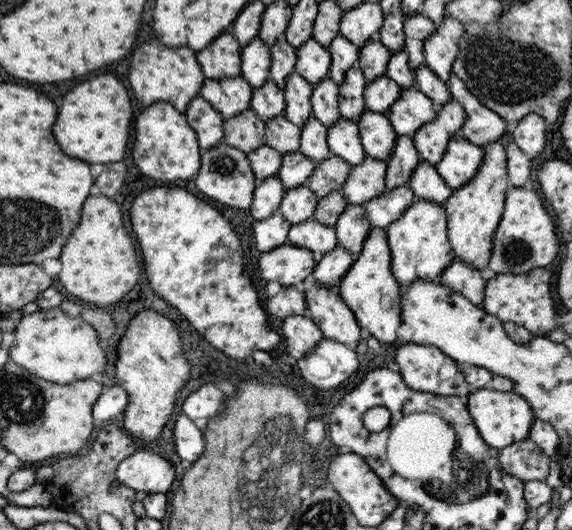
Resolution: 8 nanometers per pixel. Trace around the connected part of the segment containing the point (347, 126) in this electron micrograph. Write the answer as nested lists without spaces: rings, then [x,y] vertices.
[[[340,116],[336,124],[326,129],[325,139],[330,153],[350,166],[358,166],[366,158],[359,139],[358,126],[350,120]]]

